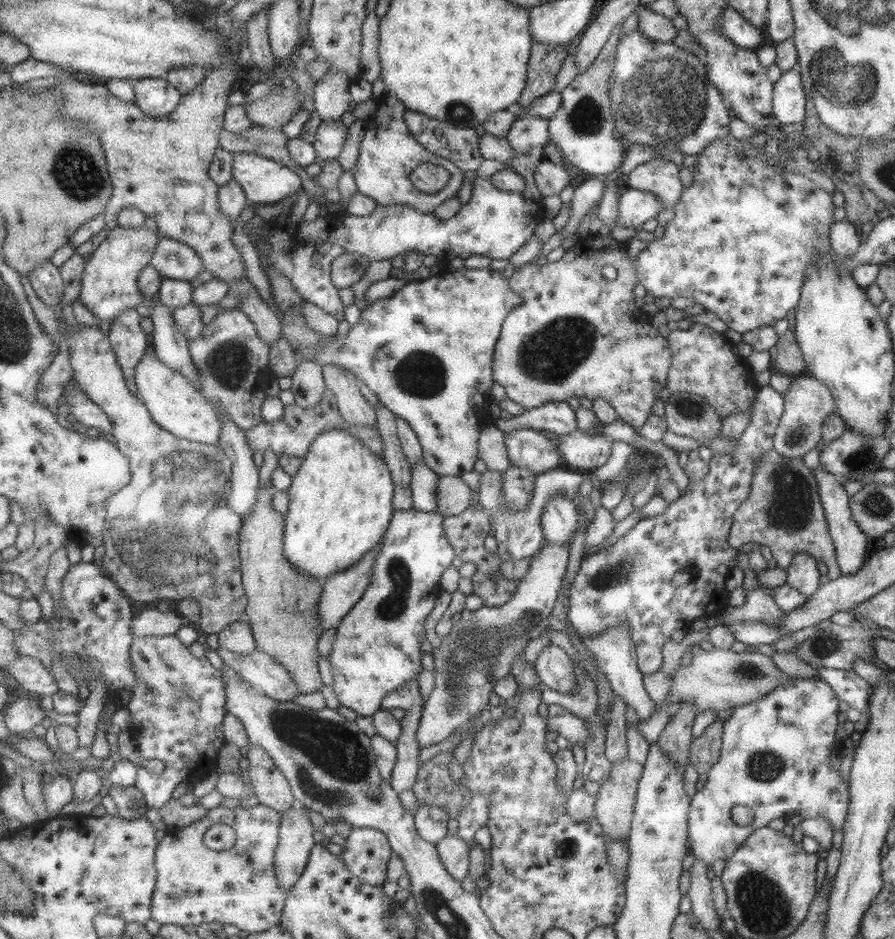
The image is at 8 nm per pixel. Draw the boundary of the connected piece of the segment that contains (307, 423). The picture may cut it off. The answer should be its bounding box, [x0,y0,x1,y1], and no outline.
[247,390,385,457]

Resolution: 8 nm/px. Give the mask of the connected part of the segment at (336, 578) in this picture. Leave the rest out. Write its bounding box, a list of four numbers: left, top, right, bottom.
[320,538,385,630]

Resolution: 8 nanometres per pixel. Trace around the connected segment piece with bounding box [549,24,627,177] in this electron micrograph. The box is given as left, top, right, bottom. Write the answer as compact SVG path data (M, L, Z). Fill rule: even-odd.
M621 24L615 25L614 32L611 32L609 40L603 45L595 60L591 62L590 68L581 74L576 74L575 80L563 90L561 108L555 112L553 118L549 119L552 143L574 167L577 166L583 173L587 172L595 177L601 174L607 176L610 172L615 171L615 168L621 168L621 163L625 161L625 153L627 152L623 139L615 140L612 136L616 125L611 102L609 102L609 94L607 94L607 81L613 68L613 57L615 57L615 47L618 45L620 28Z

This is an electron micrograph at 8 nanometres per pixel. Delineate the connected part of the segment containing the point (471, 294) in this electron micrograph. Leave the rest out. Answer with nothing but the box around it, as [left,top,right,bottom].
[256,246,522,477]

